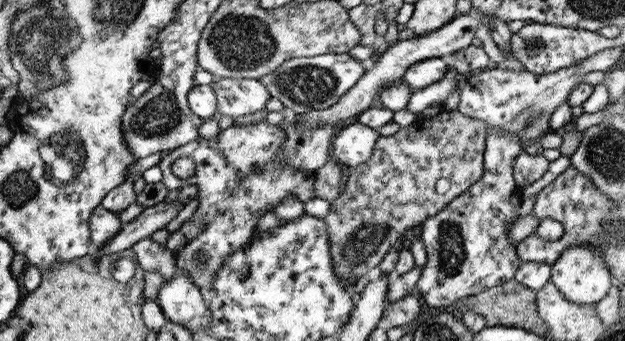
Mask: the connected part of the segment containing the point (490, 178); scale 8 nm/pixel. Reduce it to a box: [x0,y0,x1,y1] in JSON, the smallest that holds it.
[415,129,524,307]

